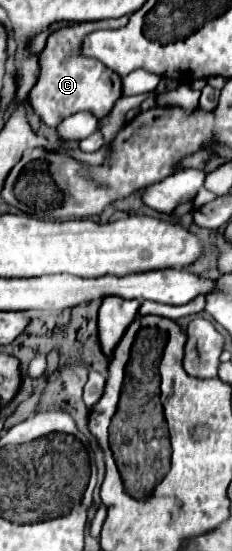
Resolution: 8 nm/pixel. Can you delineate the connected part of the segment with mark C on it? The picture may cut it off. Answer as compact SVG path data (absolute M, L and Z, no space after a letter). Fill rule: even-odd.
M129 16L115 18L115 20L81 22L81 24L73 24L73 26L67 26L67 28L53 30L49 34L47 46L39 54L39 64L41 64L39 80L29 94L29 104L35 108L35 112L41 116L41 120L49 128L57 128L67 116L77 114L81 110L89 110L97 118L105 118L111 112L113 104L121 98L121 78L119 78L119 74L113 72L113 80L111 80L111 70L105 64L101 64L99 60L93 60L93 58L75 56L71 52L75 52L81 46L83 34L89 34L89 32L95 32L95 30L105 30L105 28L121 28L121 26L127 24L127 18Z

